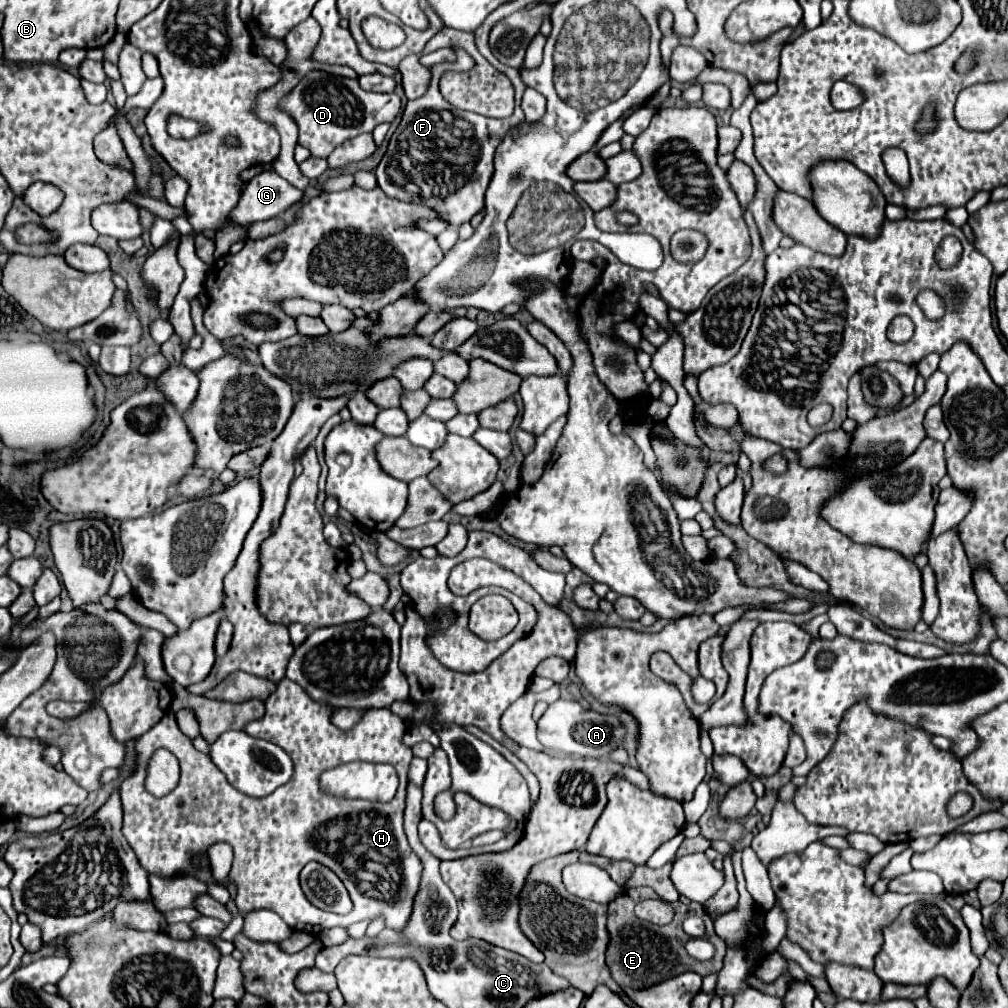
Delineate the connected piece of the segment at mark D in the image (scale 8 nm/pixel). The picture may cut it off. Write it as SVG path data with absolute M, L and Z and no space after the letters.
M311 71L289 97L283 99L281 107L295 117L299 125L299 145L307 147L313 157L327 157L345 139L371 133L381 123L391 123L401 111L401 97L395 93L369 93L359 87L357 79Z

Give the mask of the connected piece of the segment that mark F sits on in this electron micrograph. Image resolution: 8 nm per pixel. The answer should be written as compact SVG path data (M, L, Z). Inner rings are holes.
M429 91L427 95L407 103L407 109L401 117L401 125L399 129L395 129L389 141L387 153L375 171L377 183L385 191L385 195L399 199L399 201L409 201L413 205L429 207L437 213L439 219L447 221L453 227L459 227L471 221L473 215L481 213L485 207L485 191L493 175L493 155L499 145L497 139L491 139L491 133L505 137L513 127L519 127L523 121L525 121L525 115L521 107L519 107L519 113L513 113L511 117L507 117L505 123L491 123L491 119L483 115L467 113L467 111L451 107L443 99L441 93Z

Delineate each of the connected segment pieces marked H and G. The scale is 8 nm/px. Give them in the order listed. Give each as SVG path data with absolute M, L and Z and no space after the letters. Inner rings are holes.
M289 679L279 681L275 693L267 697L265 707L265 717L249 723L245 731L283 747L293 759L295 773L287 785L263 799L251 799L231 787L213 761L207 761L207 755L199 753L179 731L173 713L165 713L155 727L139 737L137 769L119 787L125 813L123 835L139 863L147 871L157 871L163 877L195 875L207 883L211 873L207 869L197 871L191 865L191 855L205 853L207 847L217 841L227 841L235 851L229 875L237 883L237 909L245 915L259 907L271 907L291 929L317 935L323 929L351 925L351 912L347 915L325 913L313 907L305 897L299 885L299 873L309 861L319 861L333 869L345 885L359 885L359 899L355 899L357 907L353 911L373 911L371 907L379 907L377 911L381 911L383 907L383 911L397 911L401 923L407 923L423 865L411 851L403 833L407 771L413 758L411 749L401 743L407 729L405 721L391 709L367 709L351 731L341 731L329 719L331 707L313 701ZM161 747L175 753L181 777L177 787L159 799L151 795L143 783L147 763ZM351 761L393 765L399 775L395 799L389 803L369 803L325 795L319 787L319 775Z
M259 173L247 185L229 215L229 223L247 225L253 221L281 215L285 209L301 201L303 191L281 179L277 173Z

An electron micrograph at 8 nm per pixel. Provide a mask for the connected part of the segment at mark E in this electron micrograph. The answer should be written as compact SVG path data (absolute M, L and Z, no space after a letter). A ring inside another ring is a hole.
M635 887L635 889L625 889L623 895L619 895L615 901L609 903L609 915L607 915L607 931L609 931L609 947L607 947L607 967L611 969L613 979L621 985L621 987L651 987L659 981L671 979L675 975L687 973L687 971L695 971L701 977L709 975L709 973L717 973L723 967L723 957L725 957L725 943L723 939L717 937L717 933L713 931L713 921L709 919L709 915L705 913L705 909L699 903L673 903L675 907L675 919L669 925L657 927L657 925L649 925L641 919L635 917L633 907L643 901L643 899L655 899L655 891L649 887ZM687 913L697 913L703 921L705 921L705 939L711 941L715 945L715 955L709 961L697 961L693 957L689 957L689 953L685 951L685 943L689 941L689 935L685 935L681 923L687 917Z

